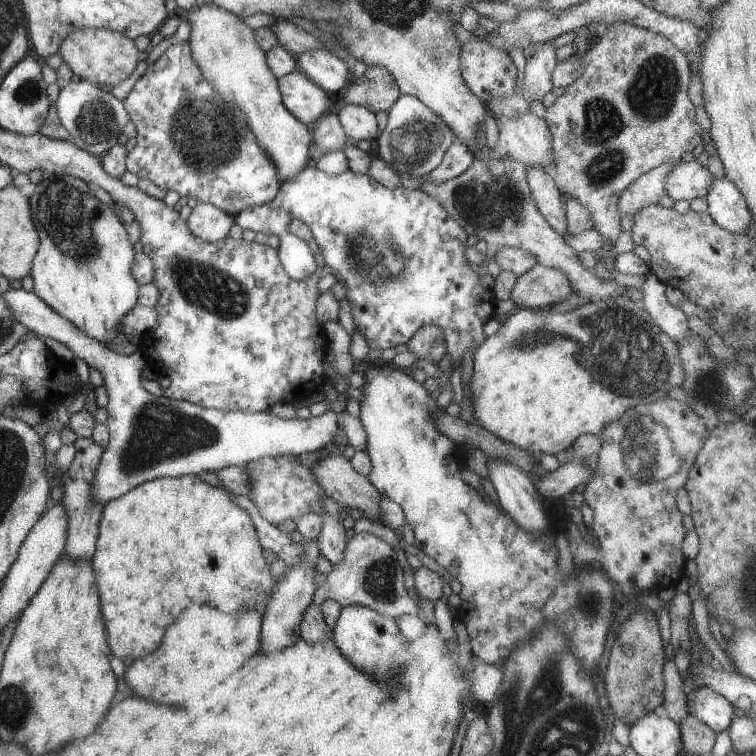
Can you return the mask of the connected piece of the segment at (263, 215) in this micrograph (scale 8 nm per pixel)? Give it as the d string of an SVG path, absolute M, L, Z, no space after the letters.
M308 166L285 180L269 203L250 206L236 215L236 222L243 230L249 228L279 237L293 220L309 226L326 262L326 273L334 274L334 278L346 286L355 328L366 338L371 349L386 350L408 344L420 327L438 326L444 332L446 354L450 356L452 368L458 370L464 354L468 350L475 351L487 339L482 328L494 317L498 298L494 289L480 284L478 267L466 259L464 250L468 234L447 212L444 193L440 189L410 190L405 185L386 188L369 176L354 174L350 168L344 174L334 176Z

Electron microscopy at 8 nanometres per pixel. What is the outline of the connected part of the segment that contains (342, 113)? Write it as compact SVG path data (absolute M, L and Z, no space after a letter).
M346 104L338 111L340 122L347 136L354 140L374 140L380 133L376 115L370 109L362 105Z

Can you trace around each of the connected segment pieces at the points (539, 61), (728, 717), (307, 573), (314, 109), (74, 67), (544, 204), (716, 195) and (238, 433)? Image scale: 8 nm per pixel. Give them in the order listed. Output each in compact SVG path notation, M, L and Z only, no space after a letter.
M551 41L542 44L542 48L536 50L536 54L530 60L526 61L524 68L524 82L522 84L522 92L520 93L530 104L532 102L540 102L552 88L554 88L553 72L558 64L557 48Z
M710 686L687 691L687 711L710 726L714 734L728 730L735 719L734 706Z
M309 540L304 544L306 564L290 568L284 574L284 578L274 577L274 586L270 591L270 602L268 602L263 614L262 630L260 630L260 646L262 646L262 652L266 652L266 654L270 654L272 650L294 646L294 642L301 637L300 620L302 620L302 614L306 612L306 608L310 606L310 602L313 601L317 589L314 584L312 568L318 562L318 555L321 554L317 540Z
M298 68L279 78L278 88L286 108L302 124L312 126L318 118L333 111L333 95L322 90Z
M108 29L74 30L62 40L57 53L68 64L73 76L111 88L129 78L141 62L140 52L134 41L124 34Z
M526 166L526 180L535 206L551 228L564 235L568 227L566 212L562 209L562 194L554 182L552 171L542 166Z
M729 178L714 179L706 200L707 211L723 229L732 234L753 234L750 229L753 216L745 196Z
M17 284L2 294L6 306L16 314L28 331L45 339L58 340L73 354L104 376L108 391L107 422L110 442L103 449L102 460L90 484L90 500L103 506L135 486L158 477L178 477L202 474L226 466L246 465L266 456L288 454L298 456L323 449L340 432L338 413L332 410L309 419L283 419L270 412L244 412L209 409L190 401L178 402L166 396L156 396L142 385L142 373L148 362L144 350L121 355L108 345L94 340L62 318L35 292L27 292Z

